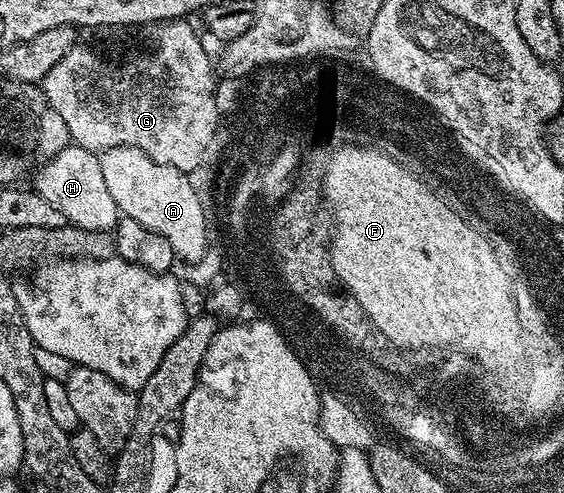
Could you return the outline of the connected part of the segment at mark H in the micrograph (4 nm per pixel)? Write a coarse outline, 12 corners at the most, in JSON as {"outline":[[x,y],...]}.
{"outline":[[69,145],[33,188],[72,226],[114,231],[121,215],[99,154]]}

